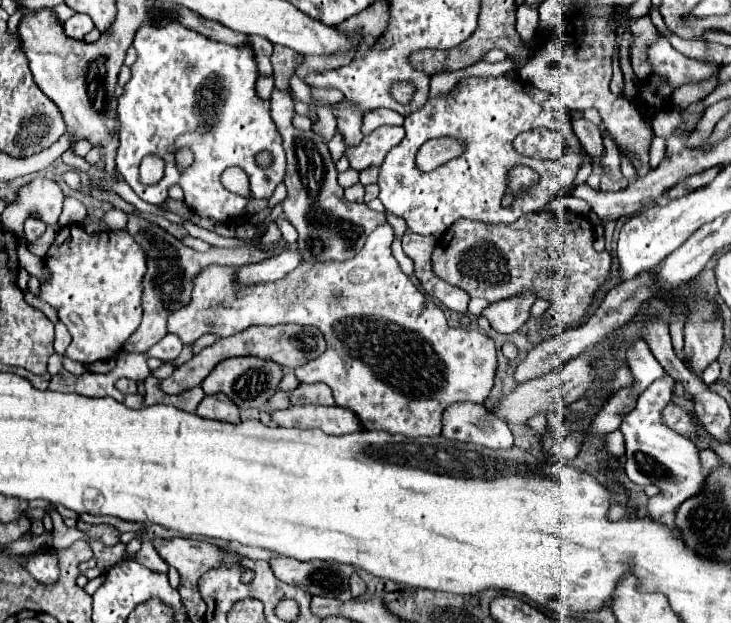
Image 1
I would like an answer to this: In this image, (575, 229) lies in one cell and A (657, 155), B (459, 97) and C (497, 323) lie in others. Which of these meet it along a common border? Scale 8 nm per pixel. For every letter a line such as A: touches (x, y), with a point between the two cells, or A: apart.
A: apart
B: touches (485, 221)
C: touches (515, 295)

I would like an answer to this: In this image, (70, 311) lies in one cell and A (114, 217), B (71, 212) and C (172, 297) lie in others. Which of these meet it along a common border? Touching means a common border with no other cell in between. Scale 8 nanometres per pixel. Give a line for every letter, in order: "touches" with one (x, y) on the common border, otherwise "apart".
A: touches (116, 230)
B: touches (68, 224)
C: touches (141, 283)

